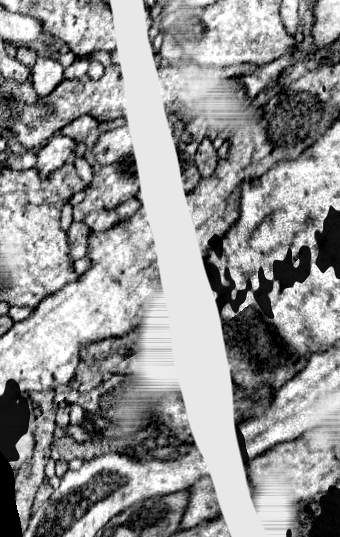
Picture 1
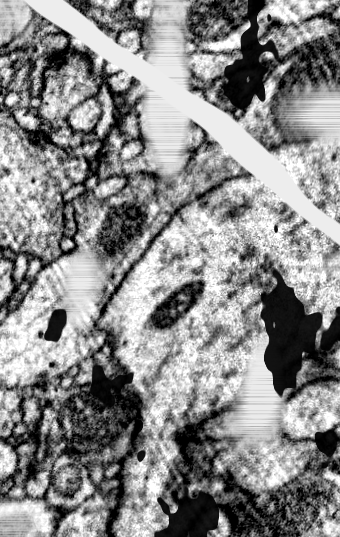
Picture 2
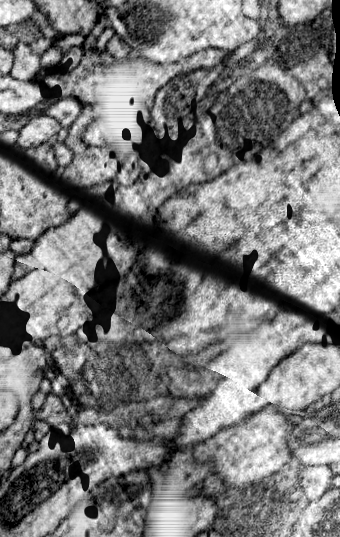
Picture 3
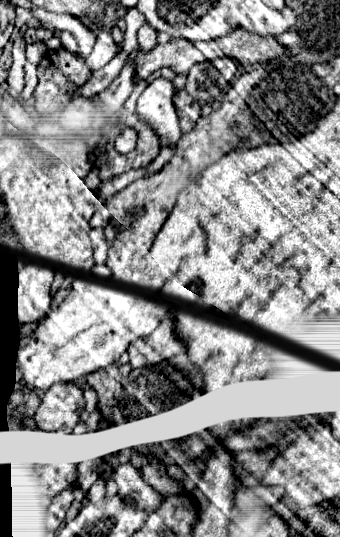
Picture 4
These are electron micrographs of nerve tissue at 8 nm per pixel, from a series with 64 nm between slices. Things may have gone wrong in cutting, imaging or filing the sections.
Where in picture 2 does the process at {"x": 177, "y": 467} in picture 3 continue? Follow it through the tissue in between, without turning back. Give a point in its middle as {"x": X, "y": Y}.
{"x": 213, "y": 487}

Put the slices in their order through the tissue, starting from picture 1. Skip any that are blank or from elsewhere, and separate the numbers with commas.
1, 3, 4, 2

